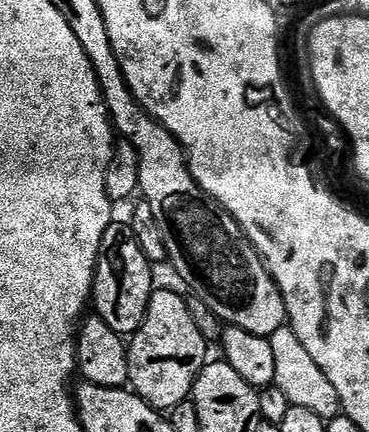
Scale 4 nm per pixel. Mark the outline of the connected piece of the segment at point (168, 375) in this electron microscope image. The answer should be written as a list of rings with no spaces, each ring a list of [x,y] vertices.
[[[158,288],[147,307],[145,322],[128,342],[129,385],[132,392],[158,411],[190,400],[193,385],[207,364],[205,337],[189,305],[173,289]]]

